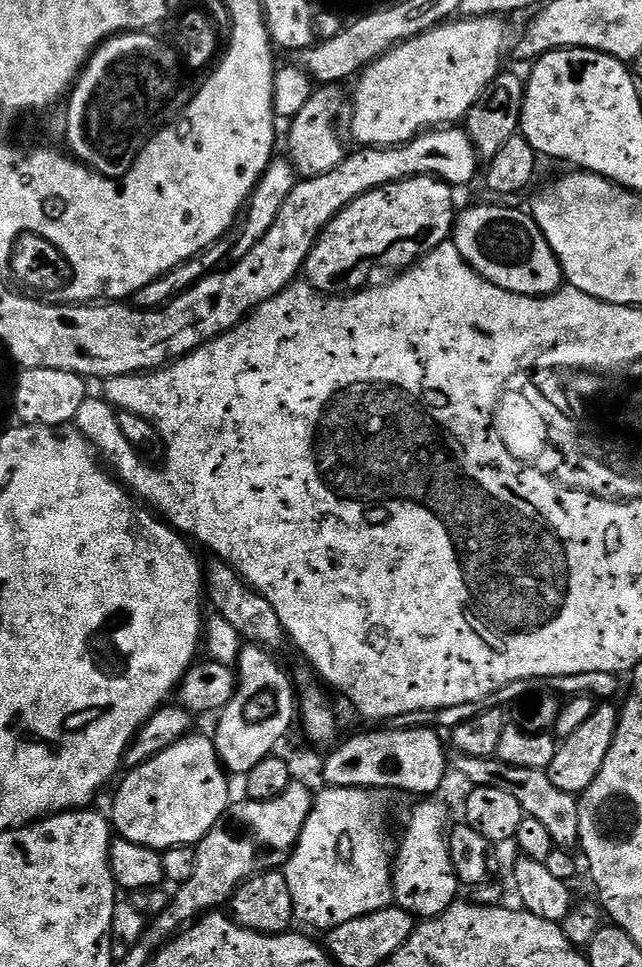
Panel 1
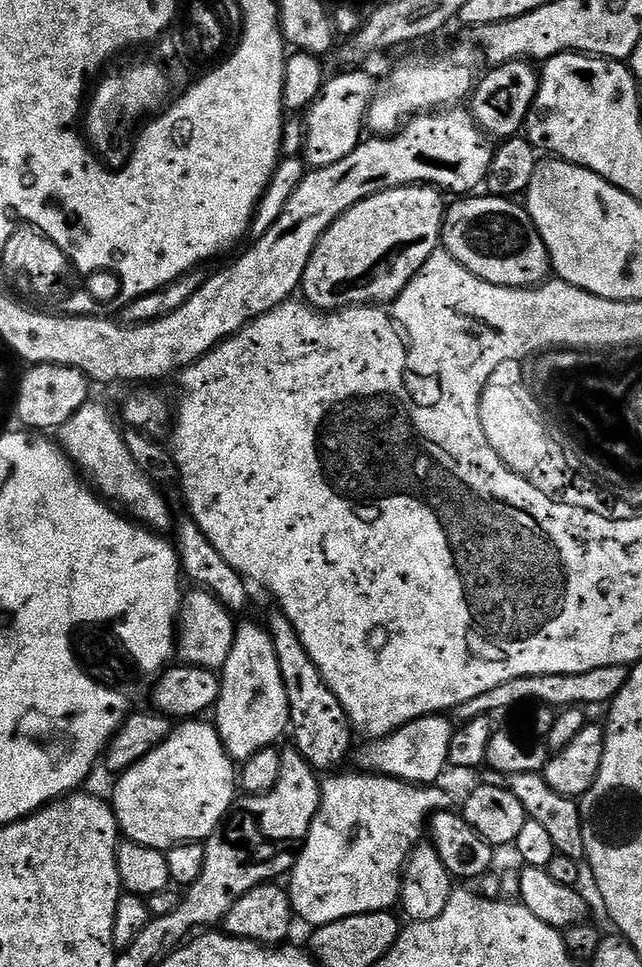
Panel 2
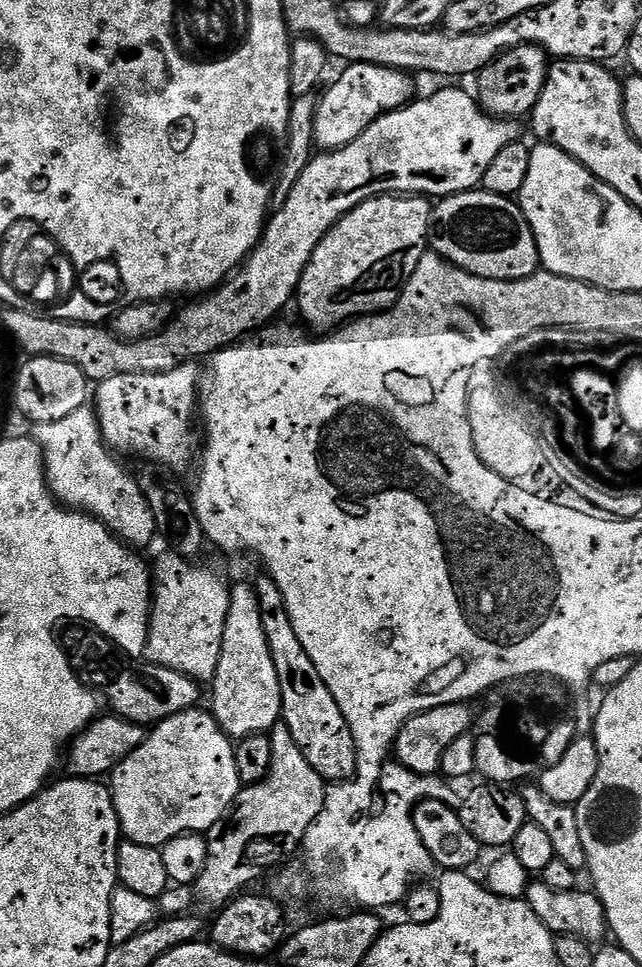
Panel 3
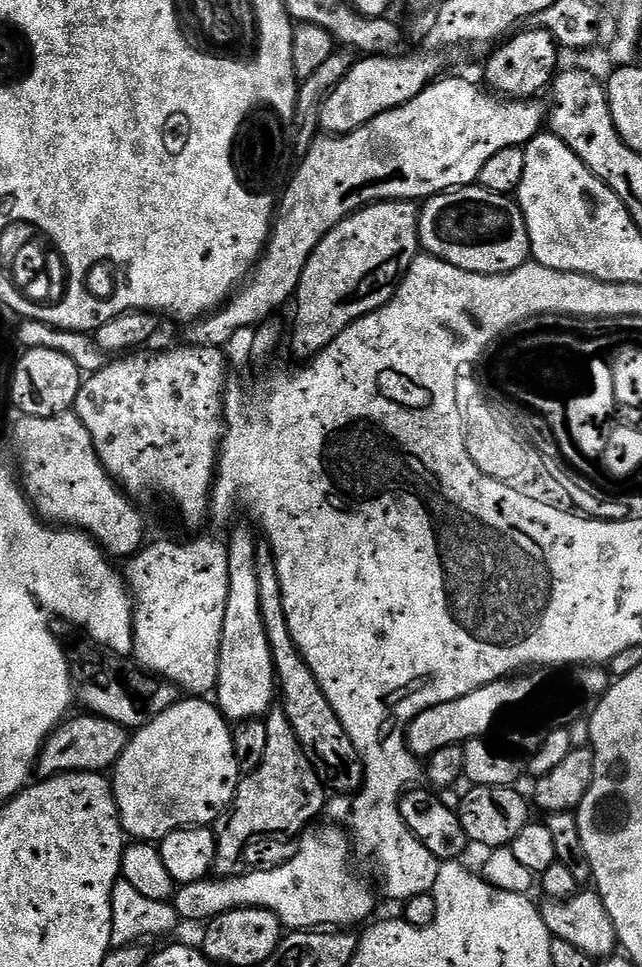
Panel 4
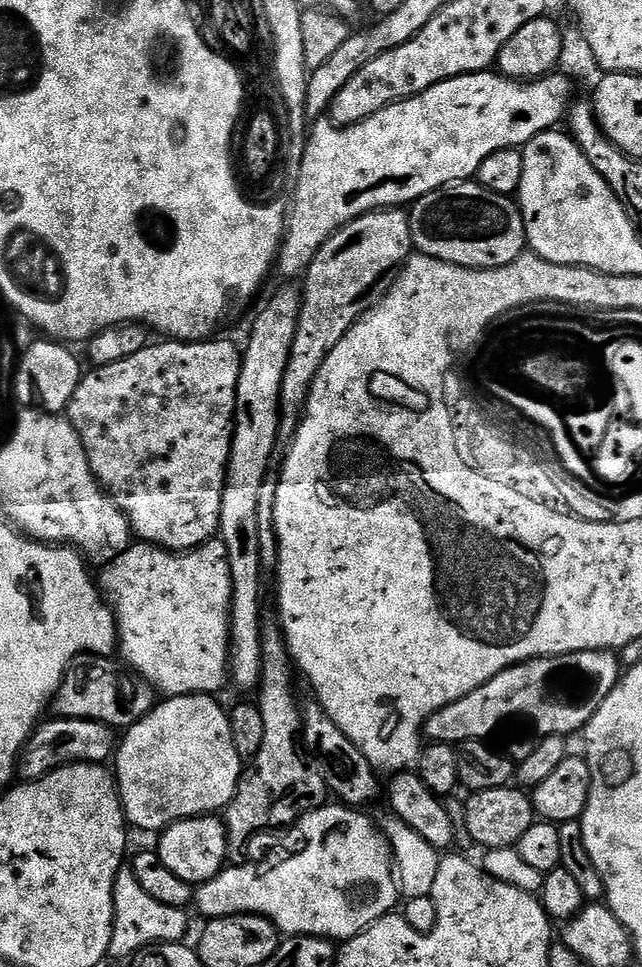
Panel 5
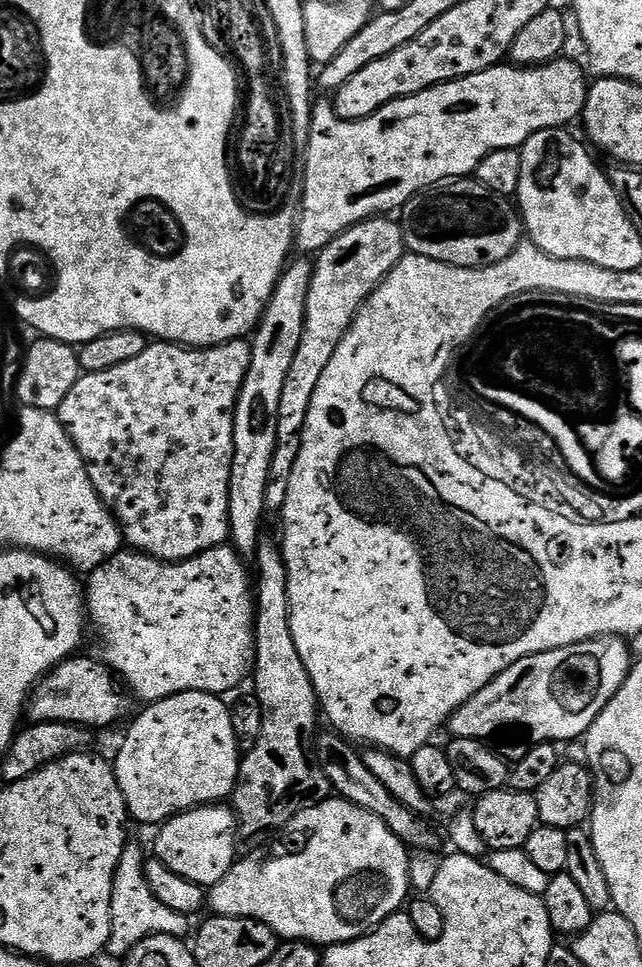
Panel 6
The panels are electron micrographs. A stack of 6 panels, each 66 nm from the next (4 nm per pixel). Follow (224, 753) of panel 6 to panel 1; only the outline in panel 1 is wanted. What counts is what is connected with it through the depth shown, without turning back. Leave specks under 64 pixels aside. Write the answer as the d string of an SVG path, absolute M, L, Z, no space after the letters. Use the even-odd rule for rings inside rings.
M196 735L182 737L174 742L174 746L162 750L162 754L150 758L150 762L131 769L127 773L128 777L119 781L120 789L116 792L116 801L112 804L112 812L110 811L110 823L119 839L157 850L195 846L223 818L224 813L229 811L229 773L220 763L215 743L209 737L207 740L204 736Z

